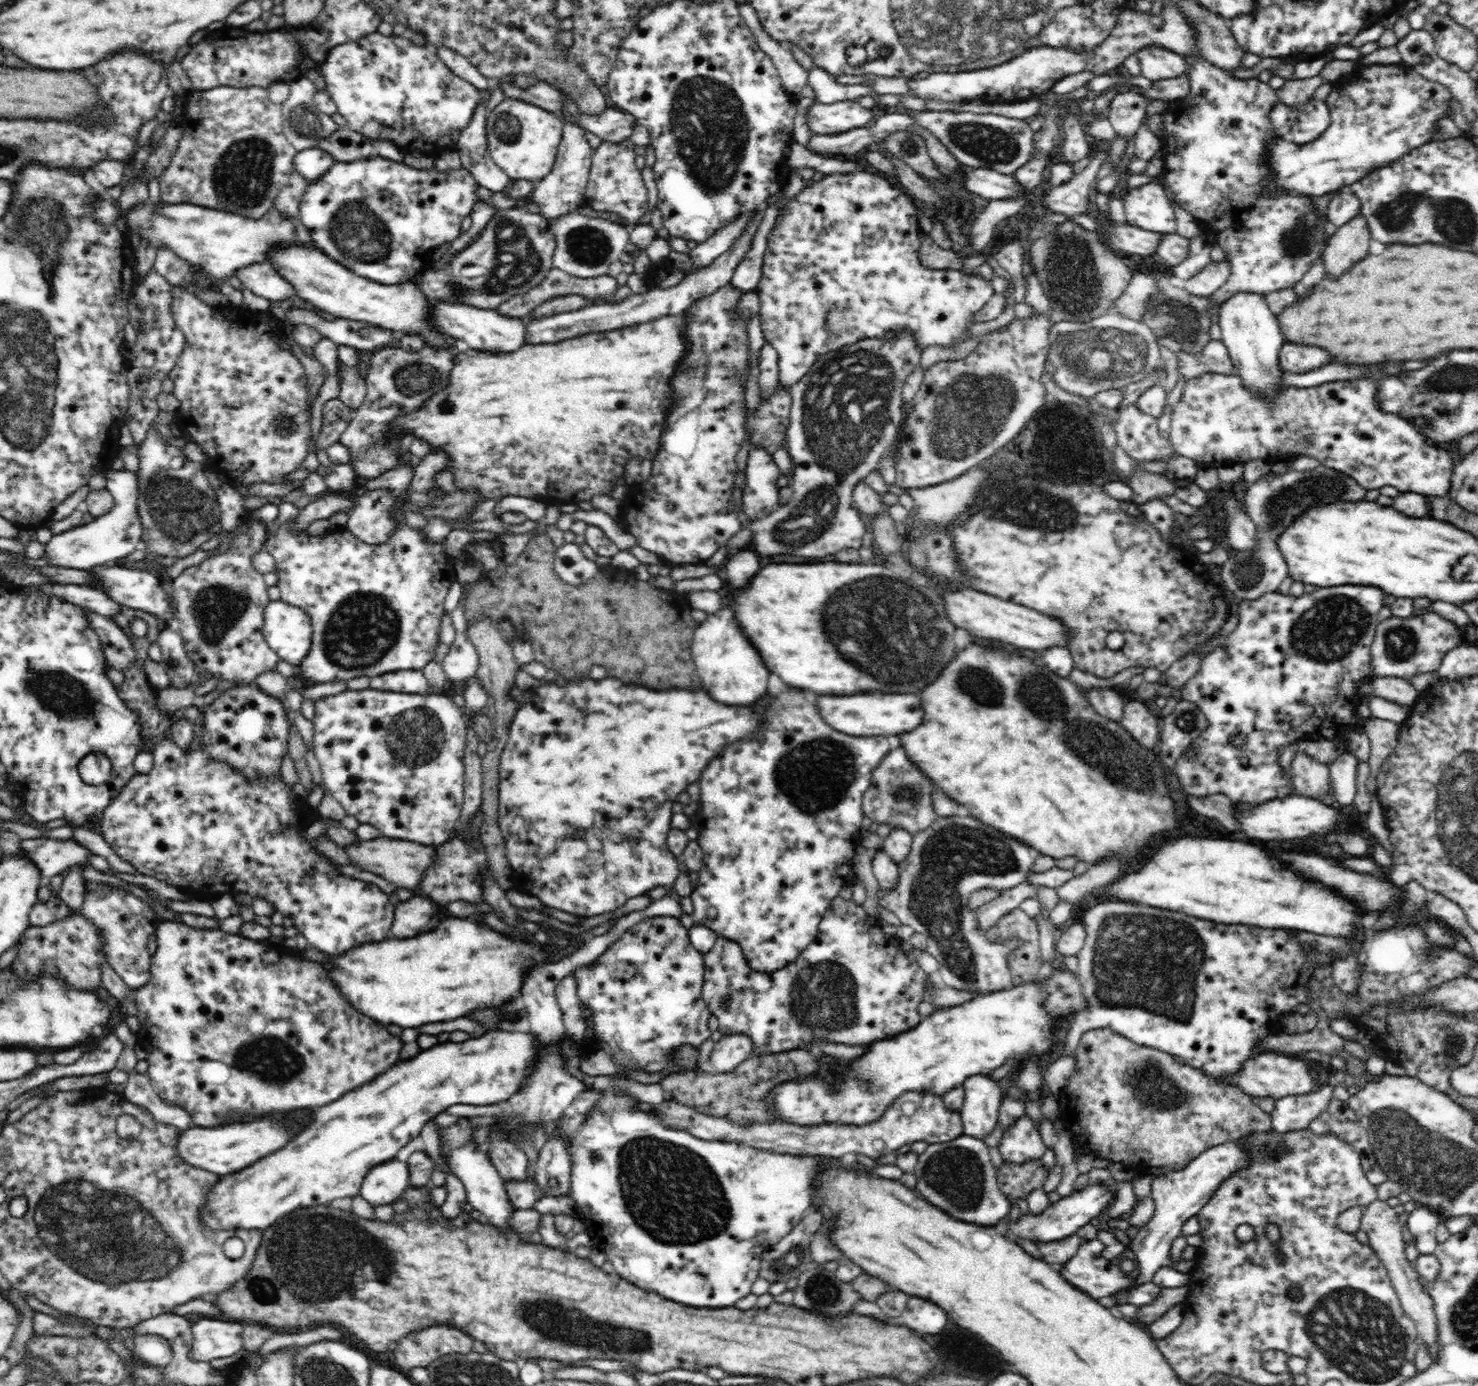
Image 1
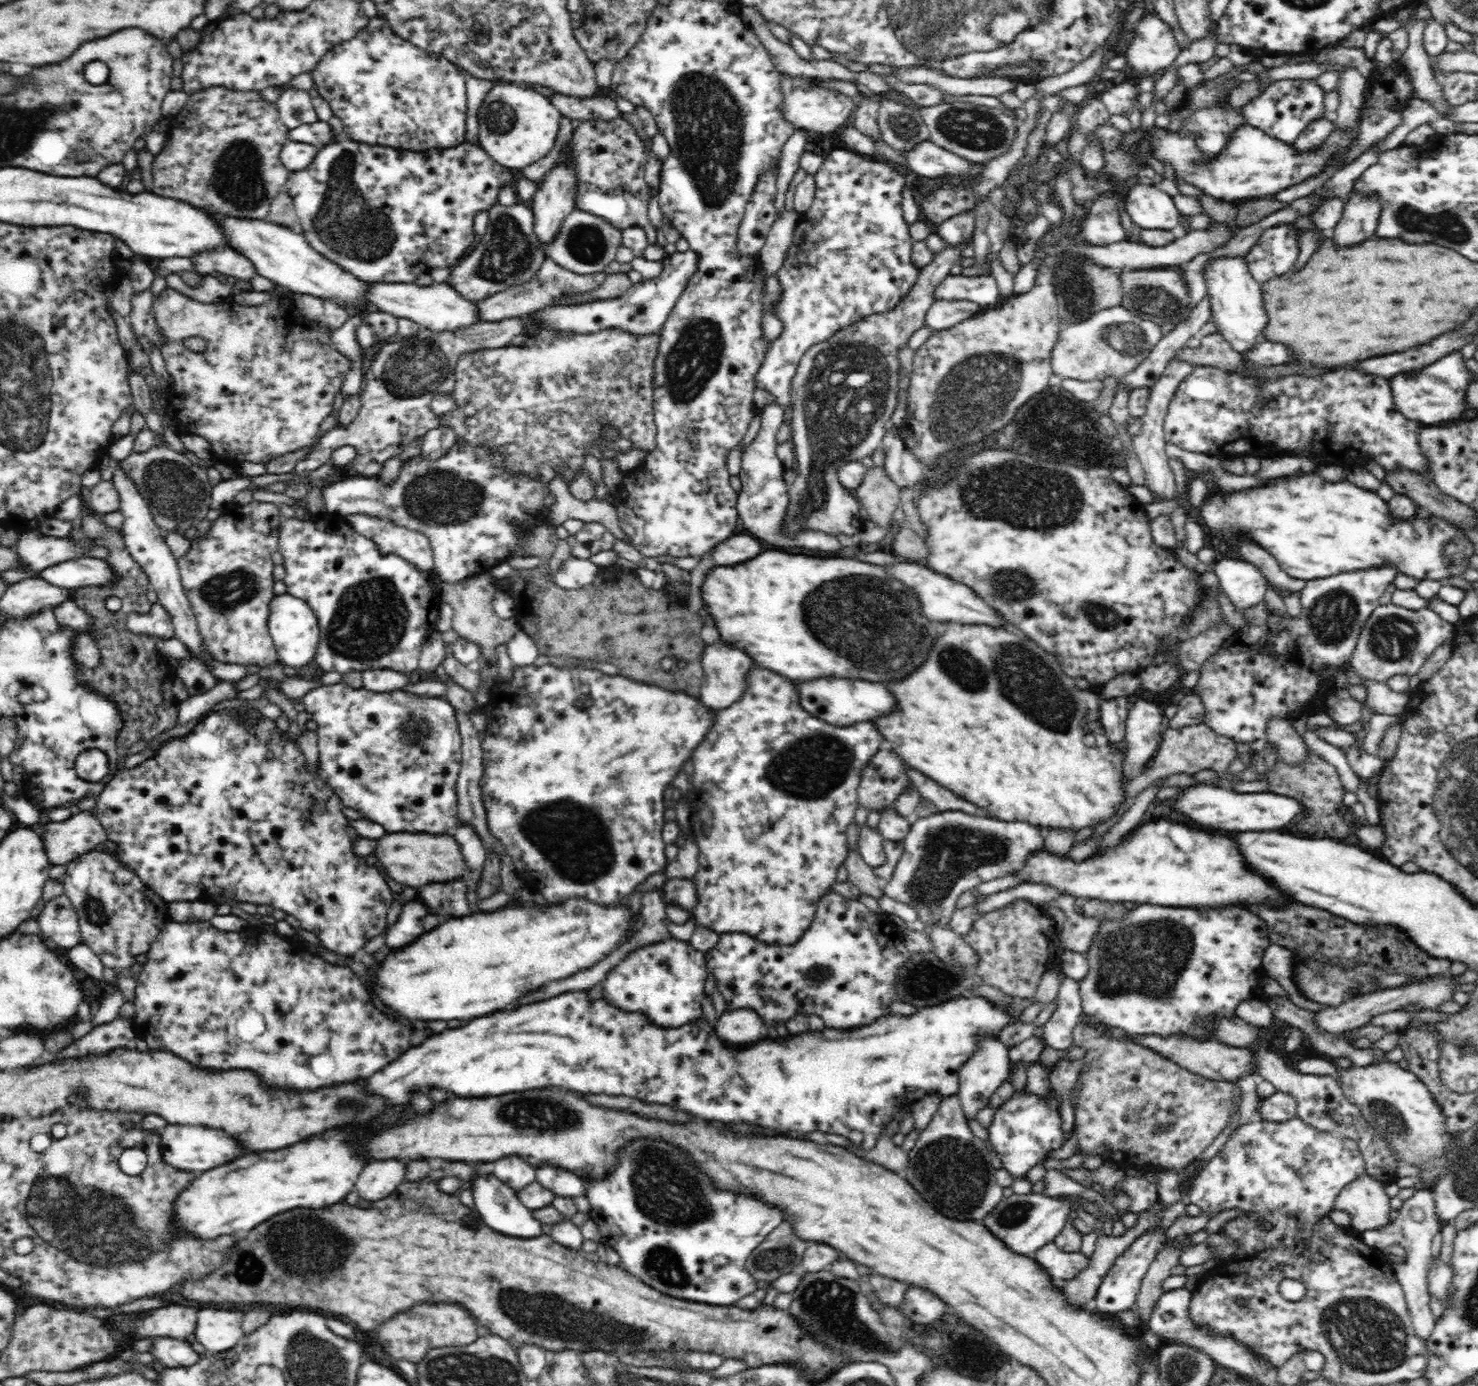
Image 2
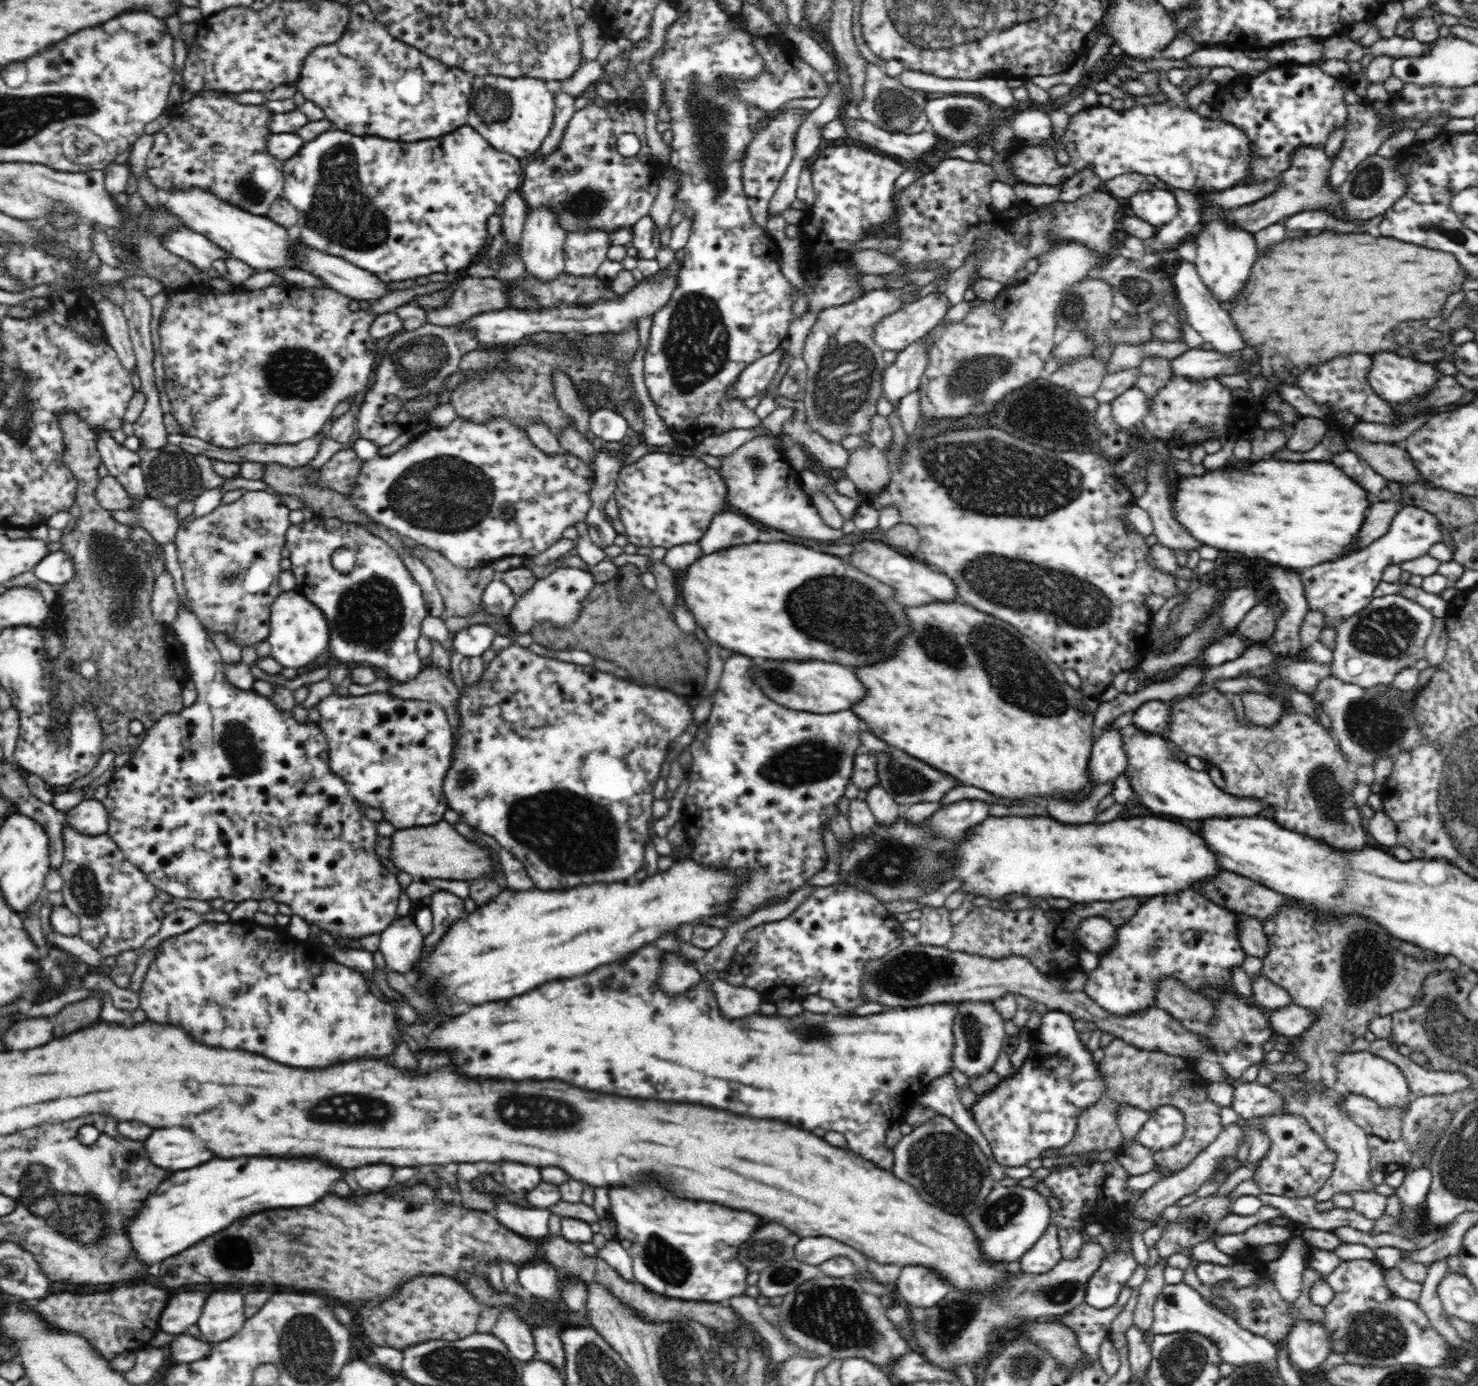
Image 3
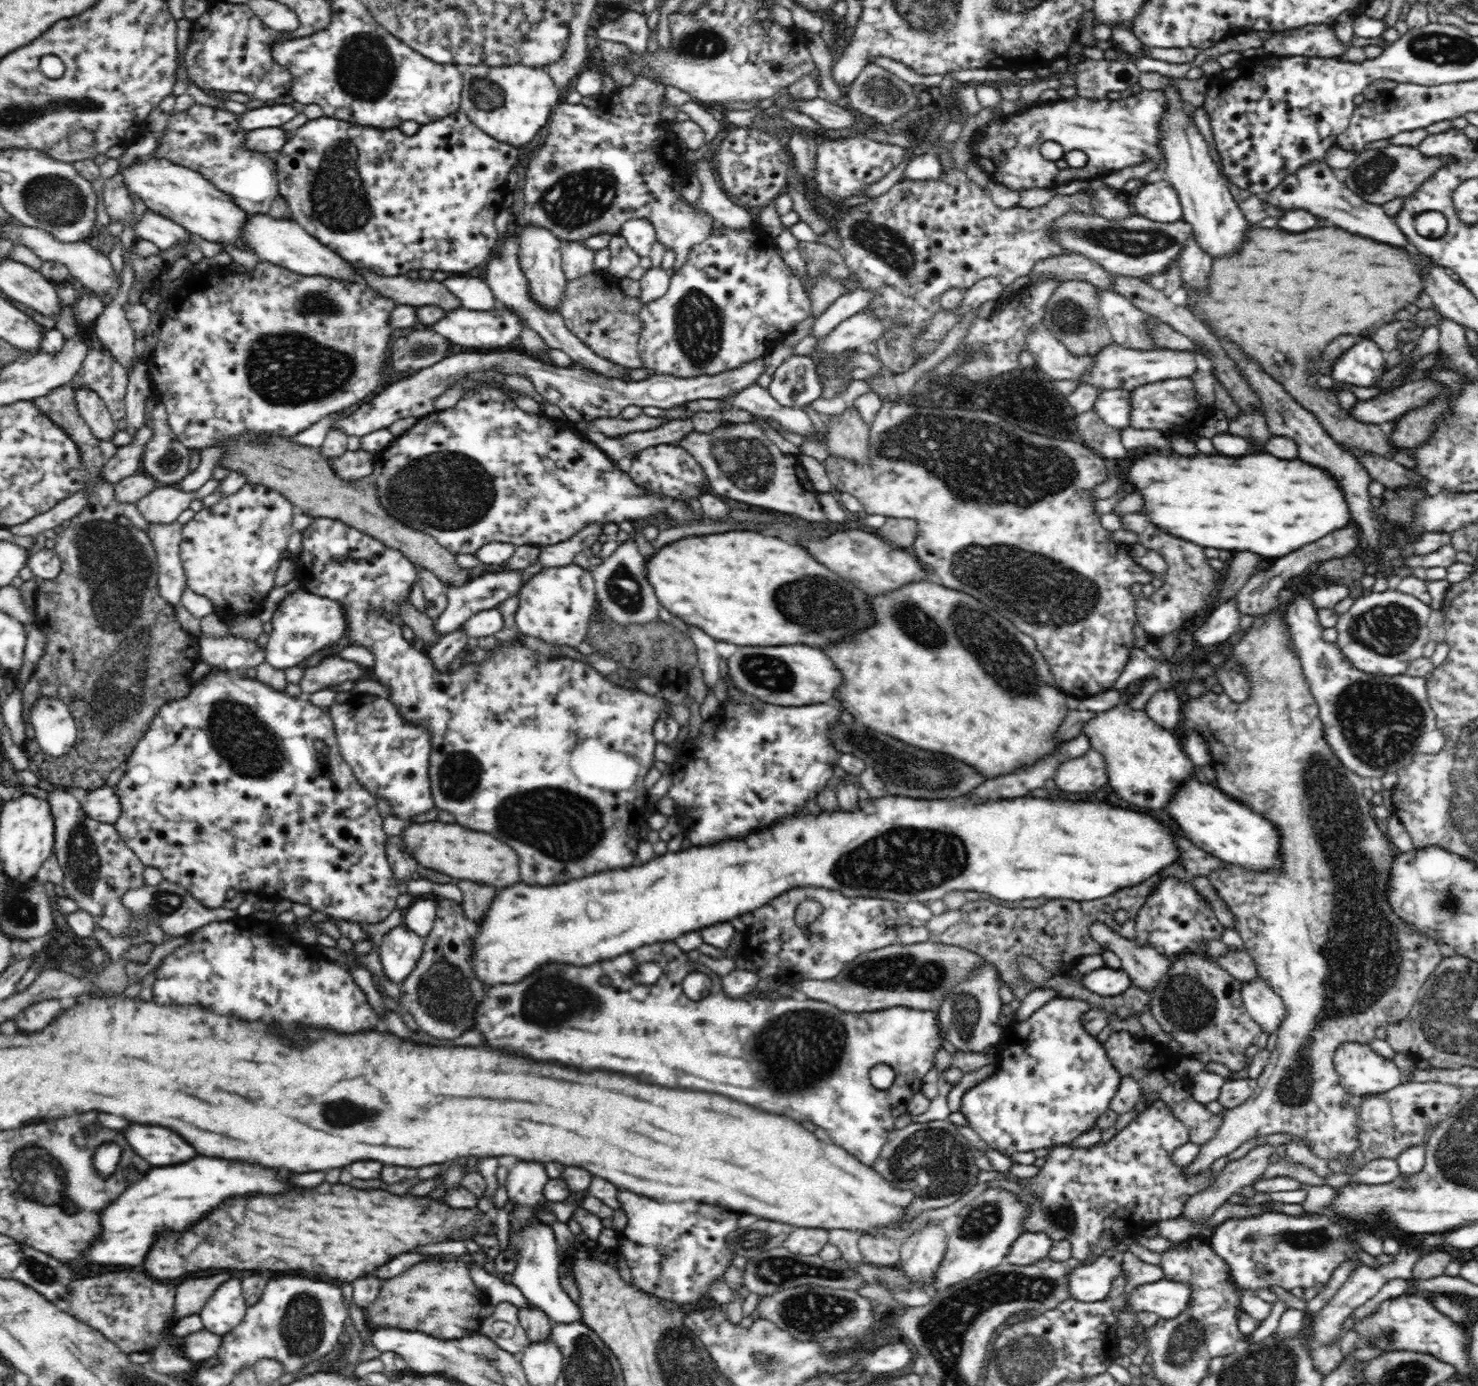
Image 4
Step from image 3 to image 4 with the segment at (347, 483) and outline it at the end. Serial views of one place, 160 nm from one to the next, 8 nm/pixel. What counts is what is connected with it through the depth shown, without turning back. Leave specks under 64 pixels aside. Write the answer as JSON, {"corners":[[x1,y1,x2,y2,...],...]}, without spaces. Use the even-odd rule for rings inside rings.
{"corners":[[361,449,356,452,346,450,342,456,332,459,330,465,338,478,352,482,358,478,372,476,373,456,372,453]]}

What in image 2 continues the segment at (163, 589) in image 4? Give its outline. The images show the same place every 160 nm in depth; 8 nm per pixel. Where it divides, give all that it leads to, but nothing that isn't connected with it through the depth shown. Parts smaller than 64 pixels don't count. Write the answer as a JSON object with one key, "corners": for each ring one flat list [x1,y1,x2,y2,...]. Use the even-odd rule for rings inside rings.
{"corners":[[159,601,152,605,150,614,128,616,126,626,134,634,150,634,162,640,175,637,171,616]]}

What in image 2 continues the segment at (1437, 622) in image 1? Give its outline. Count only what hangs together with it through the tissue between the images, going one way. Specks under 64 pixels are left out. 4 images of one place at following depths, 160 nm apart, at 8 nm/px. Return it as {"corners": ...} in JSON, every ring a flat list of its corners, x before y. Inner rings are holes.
{"corners":[[1395,604,1378,605,1370,618,1364,622,1360,636,1356,640,1354,655,1349,659,1350,670,1363,680,1385,683,1388,678,1397,675,1416,676,1440,644,1453,637,1455,625,1438,617,1428,607,1420,610,1408,610]]}

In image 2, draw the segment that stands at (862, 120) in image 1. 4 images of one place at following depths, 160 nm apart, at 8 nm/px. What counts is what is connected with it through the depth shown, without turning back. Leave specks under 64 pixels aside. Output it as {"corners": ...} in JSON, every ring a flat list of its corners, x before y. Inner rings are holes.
{"corners":[[781,72,780,85,782,85,782,95,784,95,782,115,796,129,804,129,810,133,832,134,834,136,838,133,838,130,842,130,852,120,852,110,856,106,856,101,841,92,826,87,822,88,814,81,803,76,790,78,787,74,781,74]]}

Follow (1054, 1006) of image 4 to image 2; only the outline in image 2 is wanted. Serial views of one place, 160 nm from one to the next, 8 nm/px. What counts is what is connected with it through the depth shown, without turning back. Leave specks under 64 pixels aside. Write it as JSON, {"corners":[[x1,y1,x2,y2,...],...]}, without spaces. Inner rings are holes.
{"corners":[[1064,975,1062,979,1062,986,1060,985,1057,994,1056,1009,1053,1011,1052,1016,1043,1025,1042,1030,1039,1032,1042,1038,1044,1038,1047,1046,1055,1048,1056,1050,1066,1050,1073,1046,1073,1032,1074,1027,1082,1023,1080,1014,1083,1014,1083,1008,1081,1005,1081,996,1078,994,1078,984,1071,978],[1051,1088,1049,1094,1049,1099,1044,1100,1027,1091,1015,1091,1014,1096,996,1108,992,1124,988,1126,989,1142,1002,1161,1002,1167,1016,1179,1025,1178,1027,1170,1036,1166,1051,1151,1059,1149,1064,1142,1058,1103,1053,1098]]}

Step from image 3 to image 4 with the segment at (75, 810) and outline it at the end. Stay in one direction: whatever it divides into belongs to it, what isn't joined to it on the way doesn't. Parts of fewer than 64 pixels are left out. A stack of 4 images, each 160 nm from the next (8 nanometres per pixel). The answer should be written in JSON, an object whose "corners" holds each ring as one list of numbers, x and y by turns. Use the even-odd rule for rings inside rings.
{"corners":[[107,786,80,795,83,811,92,820,114,824,121,813,121,806,114,787]]}

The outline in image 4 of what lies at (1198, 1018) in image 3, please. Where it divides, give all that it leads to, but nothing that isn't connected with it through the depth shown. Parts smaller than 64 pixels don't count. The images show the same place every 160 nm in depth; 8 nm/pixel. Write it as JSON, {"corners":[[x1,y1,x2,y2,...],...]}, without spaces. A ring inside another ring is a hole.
{"corners":[[1093,922,1090,933,1106,951,1120,957,1121,969,1125,970,1134,985,1147,992,1156,990,1156,984,1166,976,1170,968,1169,959,1153,946,1145,946,1142,938,1122,937,1102,922]]}

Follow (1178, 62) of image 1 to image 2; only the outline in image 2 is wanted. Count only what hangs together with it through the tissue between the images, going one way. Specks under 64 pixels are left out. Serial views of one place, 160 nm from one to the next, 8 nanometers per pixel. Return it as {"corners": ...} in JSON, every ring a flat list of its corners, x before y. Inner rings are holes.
{"corners":[[1154,10,1148,11,1140,18,1135,28,1135,35,1125,52,1128,64,1140,72,1144,77,1155,74,1156,71,1168,68,1181,51,1178,41,1174,38,1172,29,1163,21]]}

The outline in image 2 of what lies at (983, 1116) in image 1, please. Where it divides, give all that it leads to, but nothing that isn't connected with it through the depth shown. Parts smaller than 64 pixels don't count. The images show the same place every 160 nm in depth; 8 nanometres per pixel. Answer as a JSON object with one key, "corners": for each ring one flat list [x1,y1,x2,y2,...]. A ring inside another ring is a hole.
{"corners":[[980,1034,980,1042,976,1046,976,1052,972,1054,972,1058,968,1059,959,1070,959,1091,957,1096,961,1102,961,1110,963,1115,968,1118,976,1119,976,1112,980,1108,988,1107,988,1100,992,1098,992,1094,996,1089,1000,1088,1004,1082,1009,1080,1010,1061,1008,1049,1000,1041,998,1036,993,1034]]}

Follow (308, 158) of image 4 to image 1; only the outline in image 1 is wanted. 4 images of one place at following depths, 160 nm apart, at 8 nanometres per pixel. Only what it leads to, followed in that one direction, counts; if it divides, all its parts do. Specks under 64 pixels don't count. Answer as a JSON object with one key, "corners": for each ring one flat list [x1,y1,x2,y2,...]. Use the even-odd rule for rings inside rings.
{"corners":[[380,155,374,156,374,158,360,158,360,160,354,160,354,162,335,161,334,166,328,173,325,173,322,178,314,183,309,184,299,205,299,217,318,250,332,257,342,266,348,267,348,270,355,272,362,278,384,283,385,285,395,285,406,283,407,281,412,282,417,274,430,269,432,262,434,262,433,250,436,250,436,246,446,244,446,242,453,242,461,236,462,220,471,214,473,206,476,206,476,202,480,200,476,195,478,188,480,187,476,183,476,179,472,177,472,174,468,173,468,170,464,169,463,165,460,166,460,169,444,173,443,171,438,171,435,167,428,171,414,170,412,167,405,165,404,162,394,162,389,158,382,158]]}

